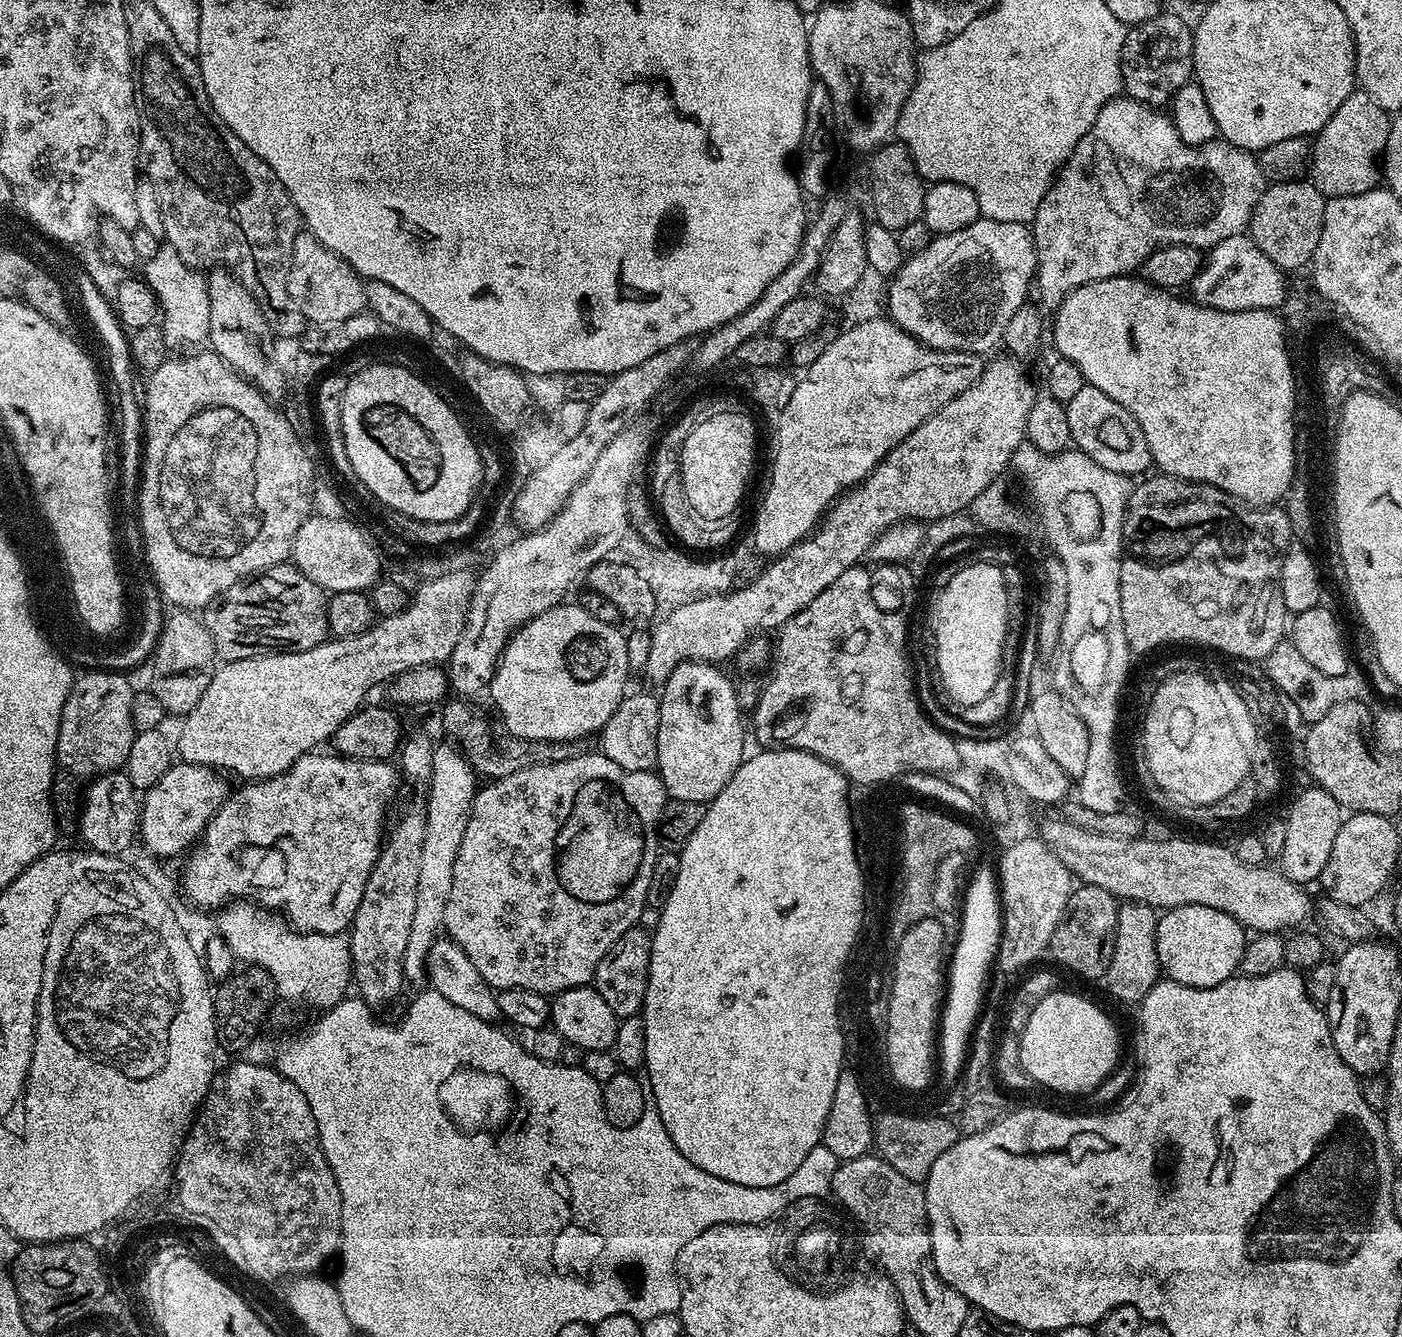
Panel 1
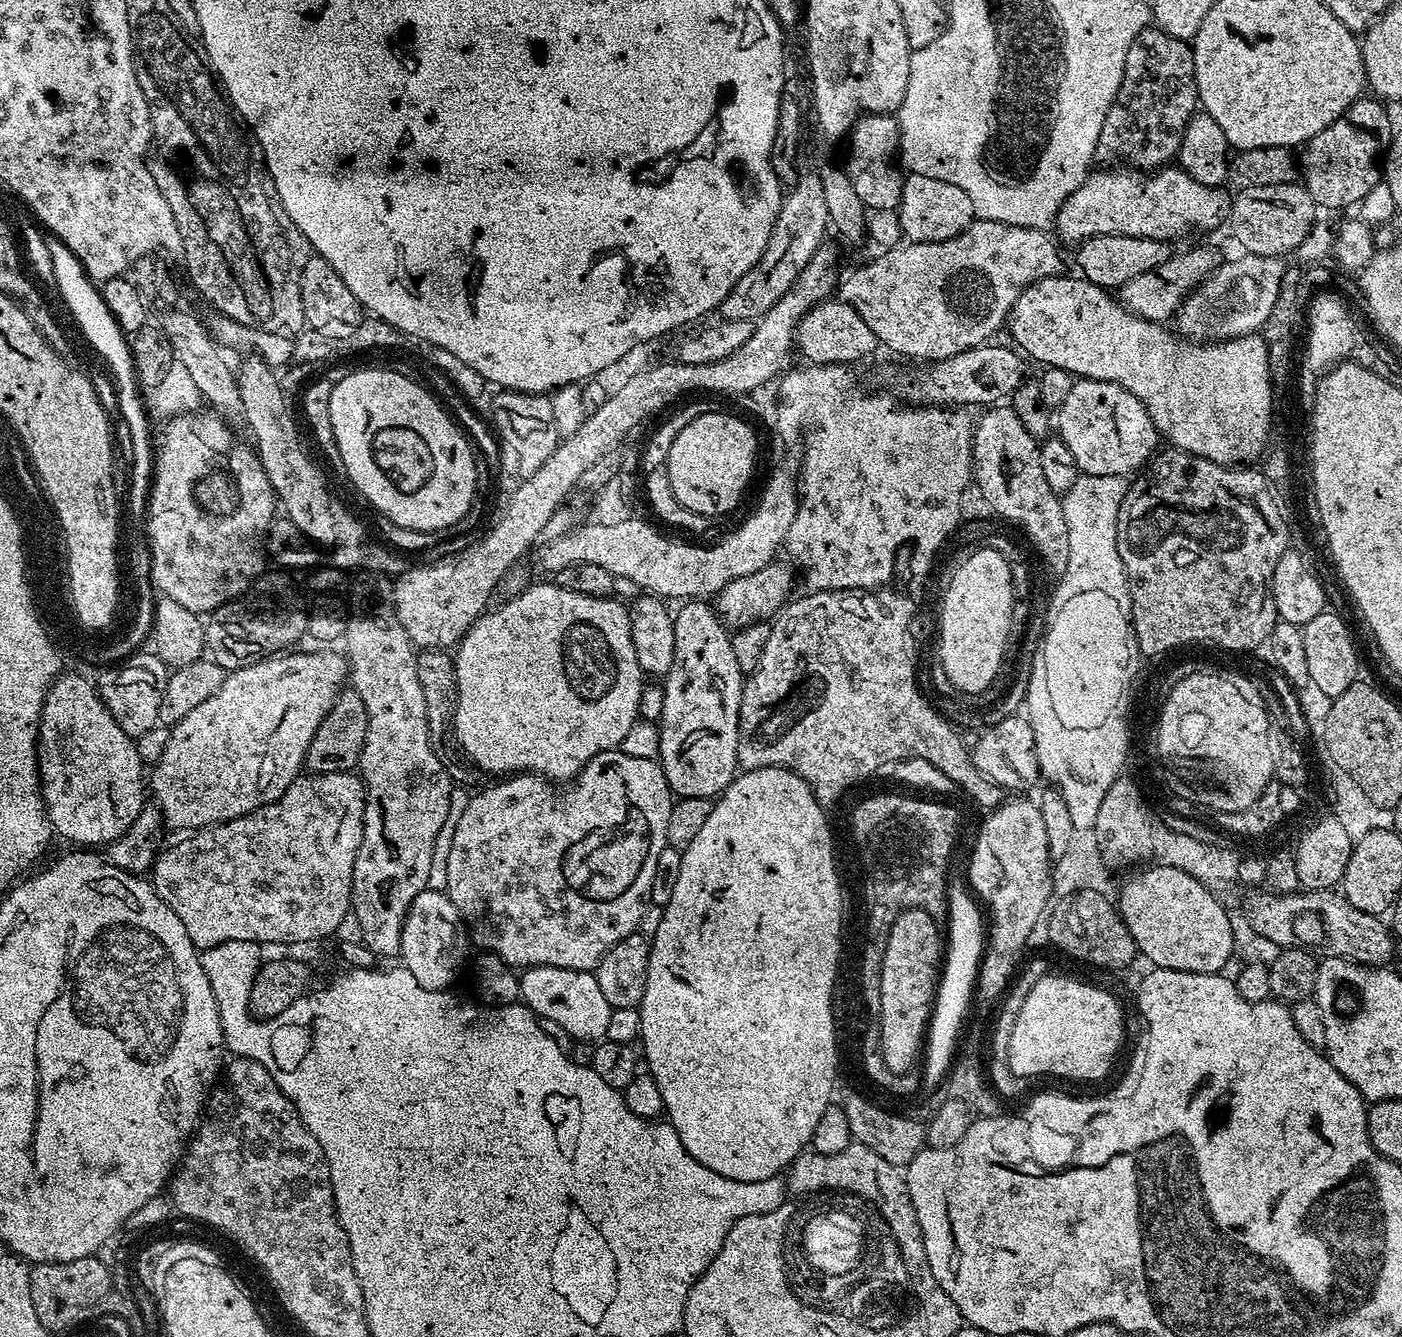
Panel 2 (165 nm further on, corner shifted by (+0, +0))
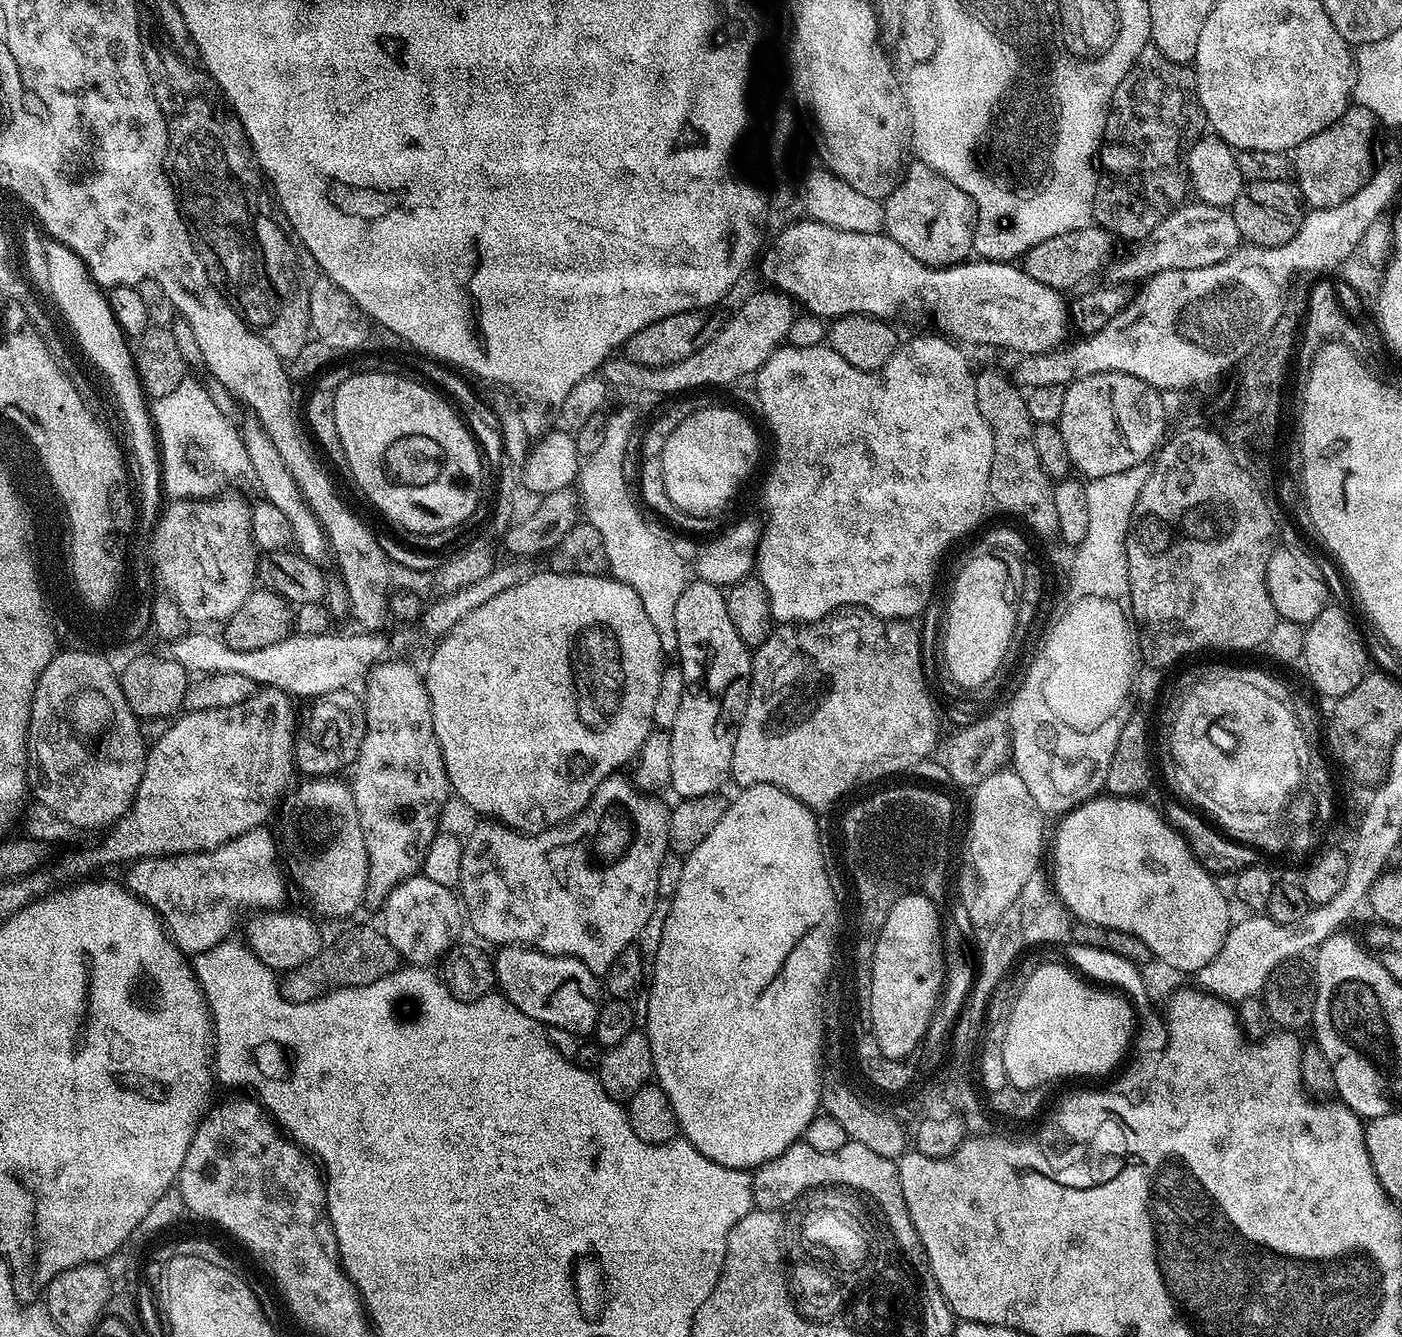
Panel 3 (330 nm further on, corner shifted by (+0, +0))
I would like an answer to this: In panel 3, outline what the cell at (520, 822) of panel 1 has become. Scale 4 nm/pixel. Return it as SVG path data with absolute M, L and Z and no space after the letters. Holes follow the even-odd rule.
M623 775L607 776L594 790L590 802L577 816L562 824L555 824L544 832L525 834L515 828L507 828L505 824L495 822L480 822L477 829L463 841L461 850L461 878L458 885L459 895L462 897L463 907L466 909L466 920L481 936L481 941L489 940L495 946L518 944L536 949L538 952L547 952L550 956L572 956L581 960L585 966L598 978L607 977L610 966L614 966L614 958L622 954L622 950L633 947L637 943L636 935L648 924L652 911L658 903L658 866L664 856L669 855L668 846L668 814L669 805L664 805L660 798L638 791L631 779L623 780Z

